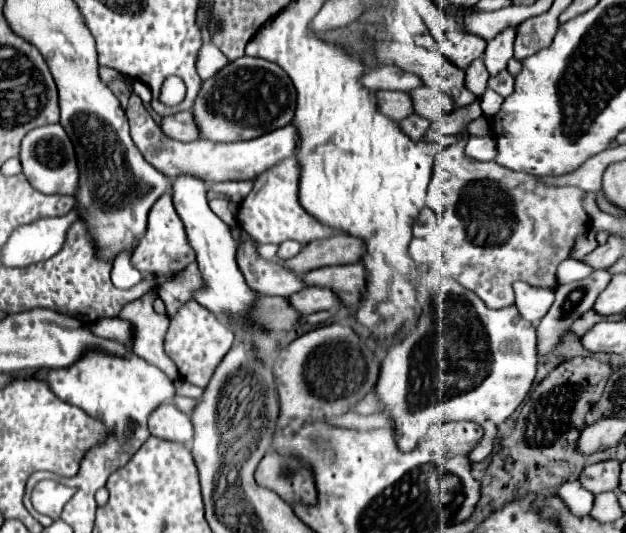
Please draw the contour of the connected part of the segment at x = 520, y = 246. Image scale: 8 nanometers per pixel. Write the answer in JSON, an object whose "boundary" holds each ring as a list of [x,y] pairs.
{"boundary":[[[465,140],[463,142],[457,142],[453,146],[447,146],[447,148],[441,148],[437,160],[433,163],[433,172],[431,180],[428,185],[425,207],[431,208],[435,212],[435,222],[427,224],[425,226],[425,232],[427,236],[415,236],[417,238],[427,239],[436,238],[435,240],[443,240],[443,252],[447,256],[447,266],[449,266],[449,272],[451,276],[465,288],[469,288],[471,292],[475,292],[489,308],[505,308],[509,304],[515,302],[515,294],[513,294],[513,282],[517,280],[523,280],[535,288],[545,288],[545,290],[551,290],[555,292],[561,284],[559,284],[559,278],[557,278],[557,266],[569,258],[573,246],[575,246],[575,240],[577,236],[581,234],[587,234],[589,232],[589,216],[583,208],[583,198],[585,198],[585,190],[577,188],[577,186],[547,186],[541,178],[537,176],[529,176],[529,174],[521,174],[521,172],[509,172],[509,168],[501,168],[499,164],[493,164],[493,162],[477,162],[473,158],[467,158],[463,148],[465,148]]]}

